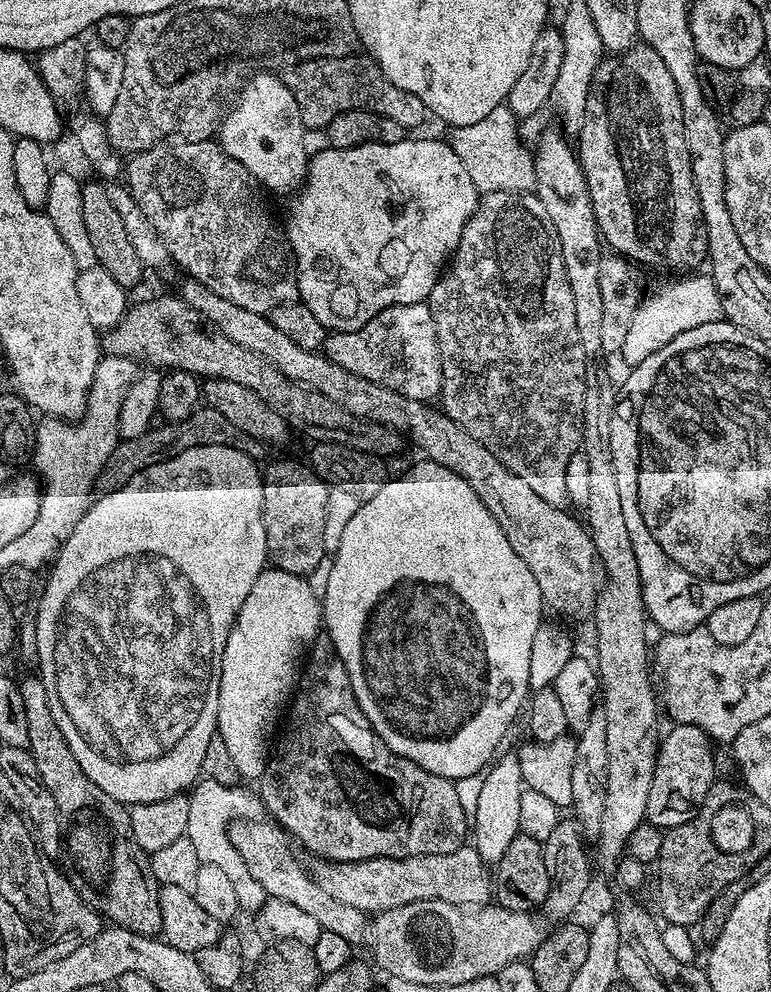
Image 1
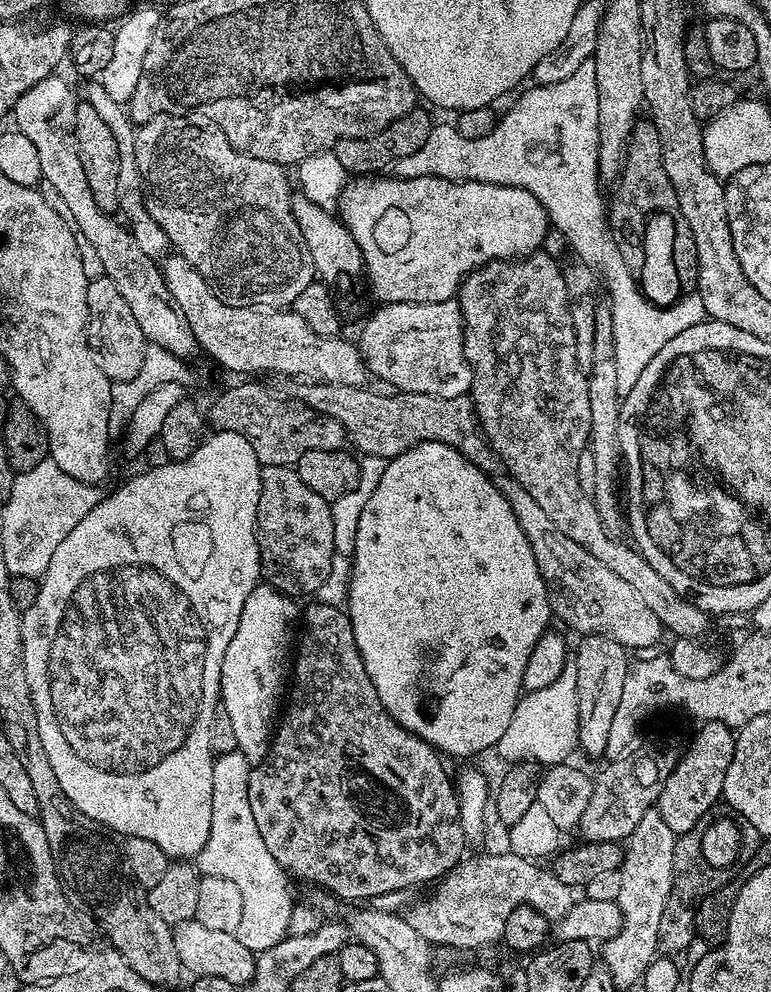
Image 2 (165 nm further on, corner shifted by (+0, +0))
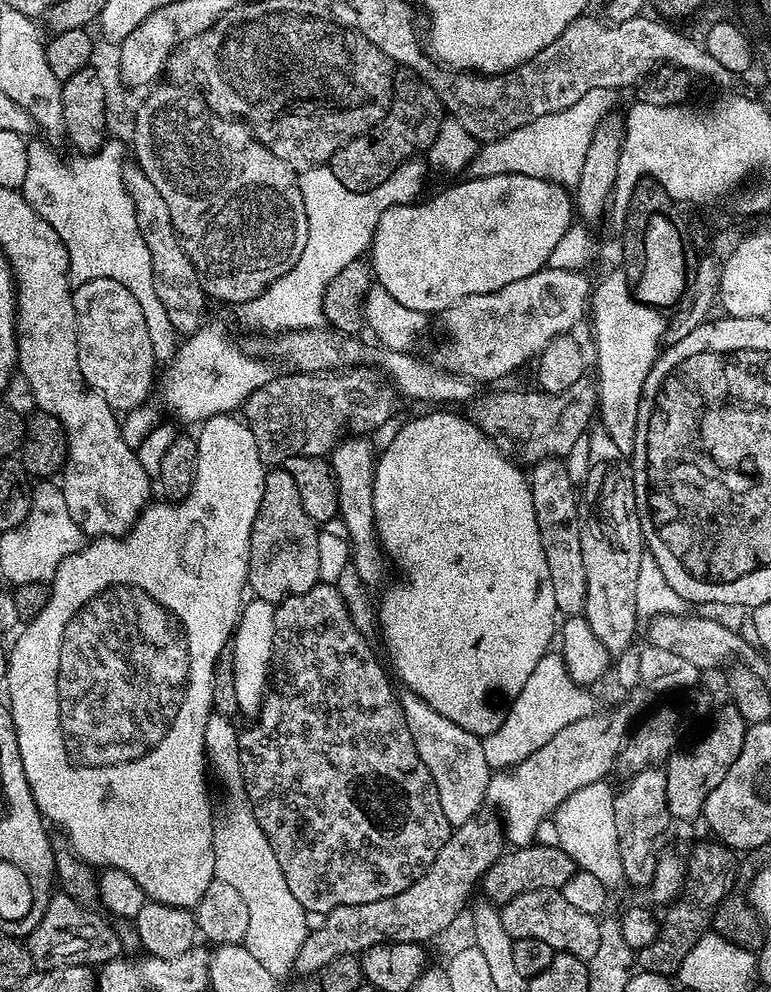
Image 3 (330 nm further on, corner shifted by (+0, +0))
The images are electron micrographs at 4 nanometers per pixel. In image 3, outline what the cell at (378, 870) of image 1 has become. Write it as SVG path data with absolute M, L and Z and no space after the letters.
M543 888L526 894L518 894L500 908L502 926L506 933L517 940L537 940L557 952L569 952L574 958L587 962L598 951L600 920L590 914L582 914L575 906L566 902L563 891Z

